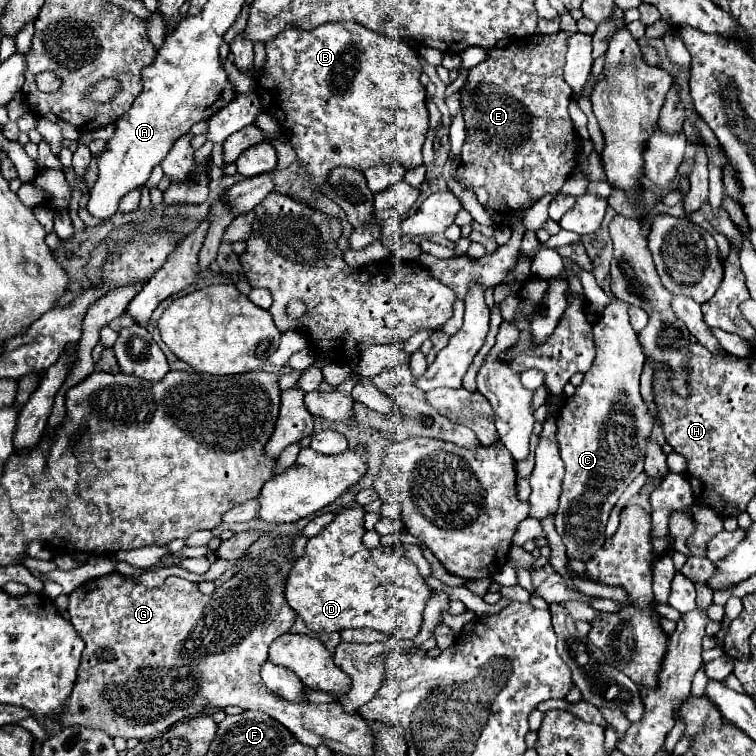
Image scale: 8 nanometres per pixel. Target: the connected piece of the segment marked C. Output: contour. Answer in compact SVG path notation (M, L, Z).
M616 295L604 307L594 325L596 359L576 393L564 401L558 413L558 443L566 463L556 529L570 559L588 561L604 543L606 521L624 489L644 471L644 449L654 427L654 417L640 395L644 351L628 323L628 307Z

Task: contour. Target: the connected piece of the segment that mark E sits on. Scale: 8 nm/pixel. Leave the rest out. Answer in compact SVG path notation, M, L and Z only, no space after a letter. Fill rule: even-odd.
M558 31L554 35L528 35L490 51L490 57L470 69L468 83L462 87L462 111L466 119L466 143L462 151L462 163L480 163L486 169L484 189L488 191L486 213L492 225L498 227L494 217L506 217L524 205L534 205L544 195L556 197L576 167L582 139L574 129L574 121L568 115L568 103L574 95L572 87L564 81L564 63L568 51L568 33Z

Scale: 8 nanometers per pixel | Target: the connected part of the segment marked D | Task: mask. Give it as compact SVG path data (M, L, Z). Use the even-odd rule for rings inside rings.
M342 509L316 537L306 543L306 553L288 573L286 597L290 607L304 619L310 631L374 629L402 639L414 639L430 589L424 585L418 567L400 547L380 546L373 550L362 545L365 511Z

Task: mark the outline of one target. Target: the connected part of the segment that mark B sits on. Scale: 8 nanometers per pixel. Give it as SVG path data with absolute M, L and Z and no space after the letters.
M324 23L310 31L290 27L288 31L282 31L282 35L278 35L276 39L270 39L266 43L266 61L262 67L262 75L256 79L254 93L260 99L262 111L280 123L280 127L286 135L286 141L296 151L296 159L298 159L300 167L304 167L304 171L306 171L306 187L316 193L322 193L322 187L326 185L326 177L328 177L330 169L334 169L334 167L350 167L350 169L364 173L368 167L376 167L380 163L386 163L386 165L398 163L404 169L414 169L414 167L422 165L422 145L424 145L424 139L426 139L426 133L430 127L430 119L428 119L428 109L426 109L426 89L418 81L420 73L422 73L422 65L418 61L418 53L412 47L408 47L404 41L398 41L394 37L368 31L366 27L362 27L358 23Z

